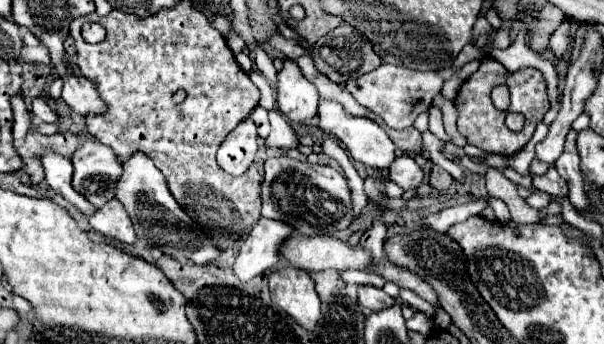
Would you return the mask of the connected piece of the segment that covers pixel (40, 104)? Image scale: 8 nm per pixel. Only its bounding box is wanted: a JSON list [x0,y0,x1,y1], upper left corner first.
[32,98,58,122]

